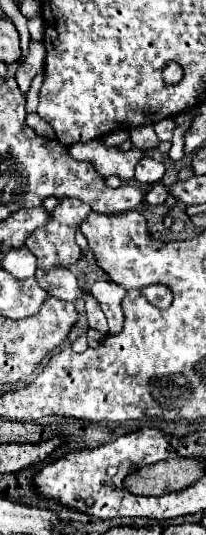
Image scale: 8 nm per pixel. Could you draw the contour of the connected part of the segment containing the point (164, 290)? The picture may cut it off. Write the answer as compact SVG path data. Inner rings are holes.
M153 284L153 286L143 288L143 294L157 308L167 308L173 302L173 294L169 292L167 286L161 286L161 284Z

